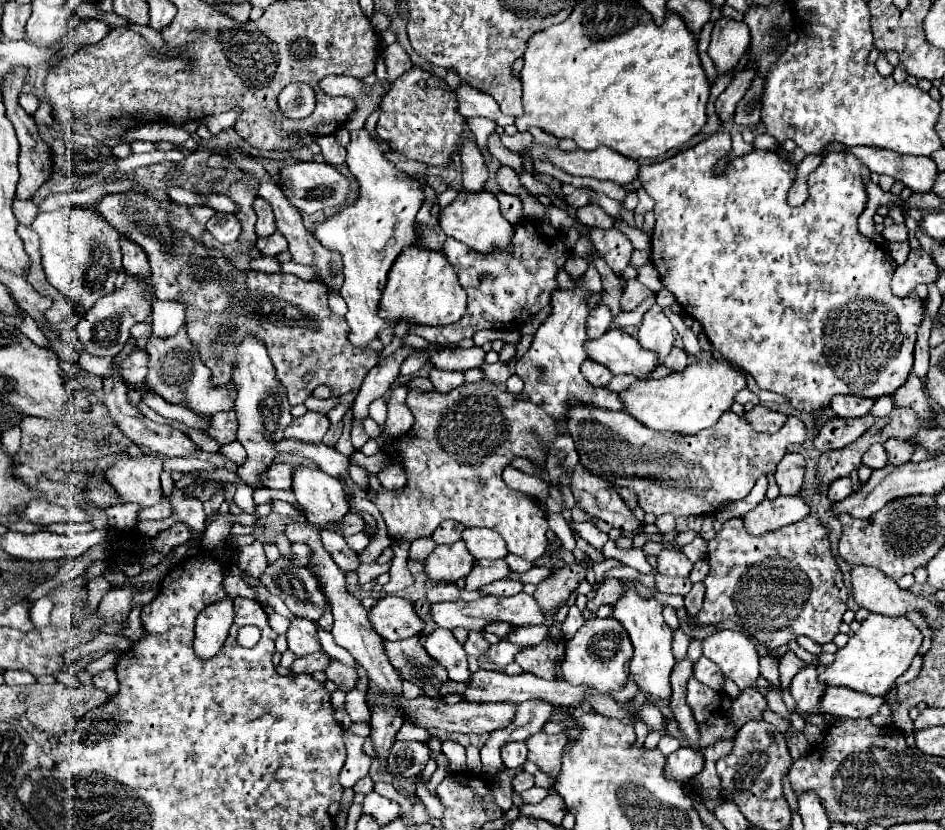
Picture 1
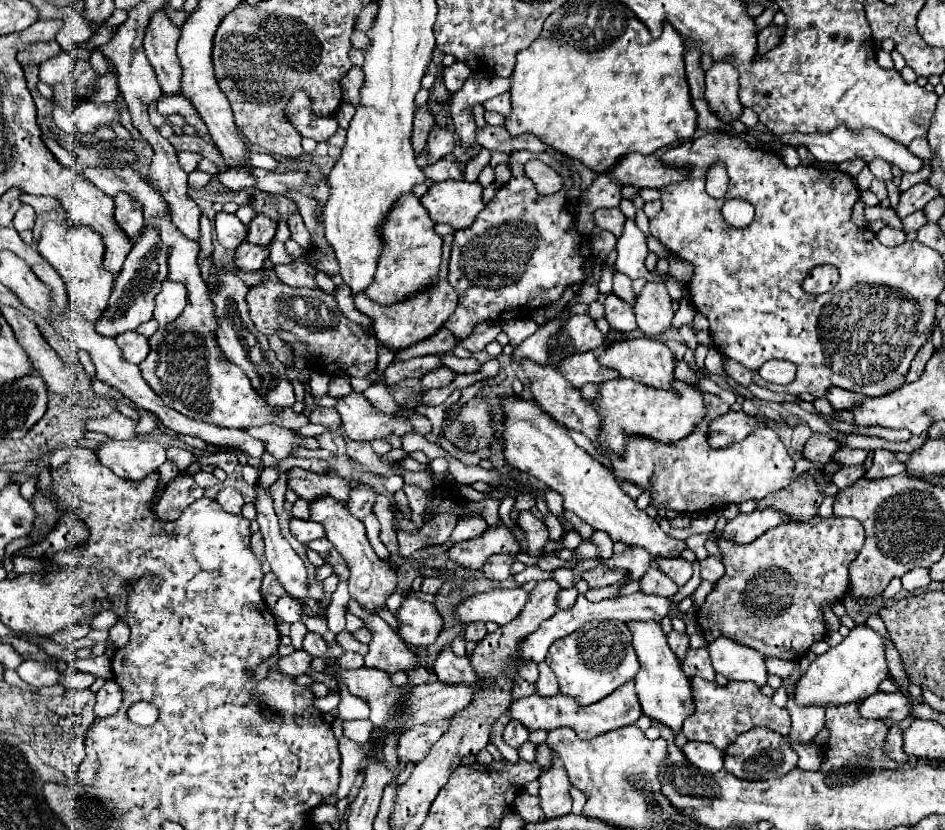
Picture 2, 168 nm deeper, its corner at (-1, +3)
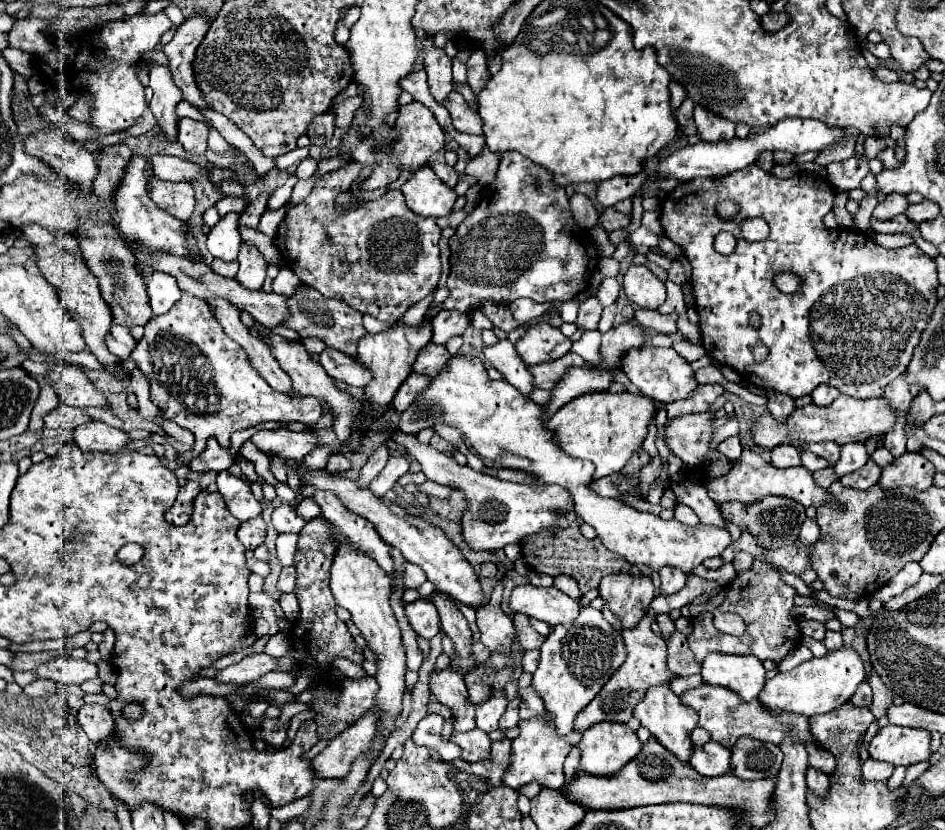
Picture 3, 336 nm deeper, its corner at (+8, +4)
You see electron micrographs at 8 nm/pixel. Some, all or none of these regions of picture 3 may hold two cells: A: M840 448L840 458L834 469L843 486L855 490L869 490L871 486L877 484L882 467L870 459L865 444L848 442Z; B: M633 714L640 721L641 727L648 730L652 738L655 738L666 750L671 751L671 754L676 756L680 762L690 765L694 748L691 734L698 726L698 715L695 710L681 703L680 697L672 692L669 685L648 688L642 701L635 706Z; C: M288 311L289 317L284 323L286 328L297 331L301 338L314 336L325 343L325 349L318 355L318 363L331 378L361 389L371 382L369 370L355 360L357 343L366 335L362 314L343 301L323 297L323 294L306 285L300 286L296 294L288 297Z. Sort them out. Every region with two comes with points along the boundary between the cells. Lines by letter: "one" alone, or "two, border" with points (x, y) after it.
A: two, border (869, 460), (858, 469), (845, 473), (839, 478)
B: one
C: two, border (326, 347), (330, 346), (338, 349), (354, 358)

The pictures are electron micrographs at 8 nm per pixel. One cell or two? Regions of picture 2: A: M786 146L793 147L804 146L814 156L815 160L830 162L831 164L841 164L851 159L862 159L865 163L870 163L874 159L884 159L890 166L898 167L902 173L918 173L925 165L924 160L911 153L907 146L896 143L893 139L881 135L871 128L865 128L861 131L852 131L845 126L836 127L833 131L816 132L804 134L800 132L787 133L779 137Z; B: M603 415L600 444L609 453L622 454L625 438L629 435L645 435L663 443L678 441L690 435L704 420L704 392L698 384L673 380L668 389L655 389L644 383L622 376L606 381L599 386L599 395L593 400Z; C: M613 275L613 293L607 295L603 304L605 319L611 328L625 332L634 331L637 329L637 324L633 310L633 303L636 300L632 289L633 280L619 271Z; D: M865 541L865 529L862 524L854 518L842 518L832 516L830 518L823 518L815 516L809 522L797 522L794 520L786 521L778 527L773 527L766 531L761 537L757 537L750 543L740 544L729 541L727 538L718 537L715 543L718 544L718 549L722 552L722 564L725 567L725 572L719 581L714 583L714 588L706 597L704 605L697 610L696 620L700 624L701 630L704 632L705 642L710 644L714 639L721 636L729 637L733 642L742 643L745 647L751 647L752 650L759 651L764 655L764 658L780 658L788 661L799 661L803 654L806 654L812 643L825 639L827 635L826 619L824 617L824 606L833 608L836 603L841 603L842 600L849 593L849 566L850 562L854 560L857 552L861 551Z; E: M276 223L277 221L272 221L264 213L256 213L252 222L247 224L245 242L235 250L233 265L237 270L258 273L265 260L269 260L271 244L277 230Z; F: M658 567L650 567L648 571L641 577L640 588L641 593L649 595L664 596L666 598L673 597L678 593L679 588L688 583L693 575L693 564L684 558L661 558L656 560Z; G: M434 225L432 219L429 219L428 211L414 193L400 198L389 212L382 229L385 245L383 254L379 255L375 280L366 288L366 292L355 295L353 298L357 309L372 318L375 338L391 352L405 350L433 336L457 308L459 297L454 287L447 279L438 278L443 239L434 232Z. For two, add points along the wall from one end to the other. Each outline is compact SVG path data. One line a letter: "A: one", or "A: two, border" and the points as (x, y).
A: one
B: one
C: two, border (613, 291), (622, 298), (632, 306)
D: one
E: two, border (245, 241), (248, 240), (257, 245), (270, 244)
F: two, border (658, 566), (668, 577), (679, 587)
G: two, border (437, 277), (428, 288), (388, 305), (373, 301), (364, 294), (365, 292)

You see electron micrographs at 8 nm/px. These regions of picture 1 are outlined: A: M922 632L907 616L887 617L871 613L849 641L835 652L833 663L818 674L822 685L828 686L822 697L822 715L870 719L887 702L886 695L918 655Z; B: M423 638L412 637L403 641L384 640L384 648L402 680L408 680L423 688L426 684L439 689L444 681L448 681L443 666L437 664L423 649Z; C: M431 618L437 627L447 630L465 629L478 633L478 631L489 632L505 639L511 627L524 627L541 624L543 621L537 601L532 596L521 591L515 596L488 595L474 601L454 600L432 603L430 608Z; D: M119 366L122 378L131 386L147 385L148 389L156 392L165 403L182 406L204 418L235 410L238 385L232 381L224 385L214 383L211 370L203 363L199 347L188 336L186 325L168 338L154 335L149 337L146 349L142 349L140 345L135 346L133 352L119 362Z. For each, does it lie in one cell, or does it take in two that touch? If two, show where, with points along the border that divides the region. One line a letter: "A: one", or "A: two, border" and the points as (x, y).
A: two, border (828, 687), (830, 685), (842, 686), (862, 693), (885, 697)
B: one
C: two, border (512, 626), (507, 621), (491, 621), (484, 630)
D: two, border (146, 349), (148, 359), (147, 373), (143, 379), (144, 384)

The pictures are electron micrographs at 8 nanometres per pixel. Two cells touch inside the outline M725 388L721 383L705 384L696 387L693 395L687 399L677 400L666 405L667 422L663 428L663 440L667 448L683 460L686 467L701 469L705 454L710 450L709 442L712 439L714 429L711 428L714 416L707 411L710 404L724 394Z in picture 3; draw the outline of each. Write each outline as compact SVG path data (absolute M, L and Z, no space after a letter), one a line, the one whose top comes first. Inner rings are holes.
M721 383L705 384L696 387L693 395L687 399L677 400L666 405L668 419L684 414L704 413L710 404L724 394L725 388Z
M710 412L684 414L683 416L667 419L663 428L663 440L667 448L683 460L686 467L701 469L705 454L710 450L709 442L712 439L714 429L711 428L714 416Z

